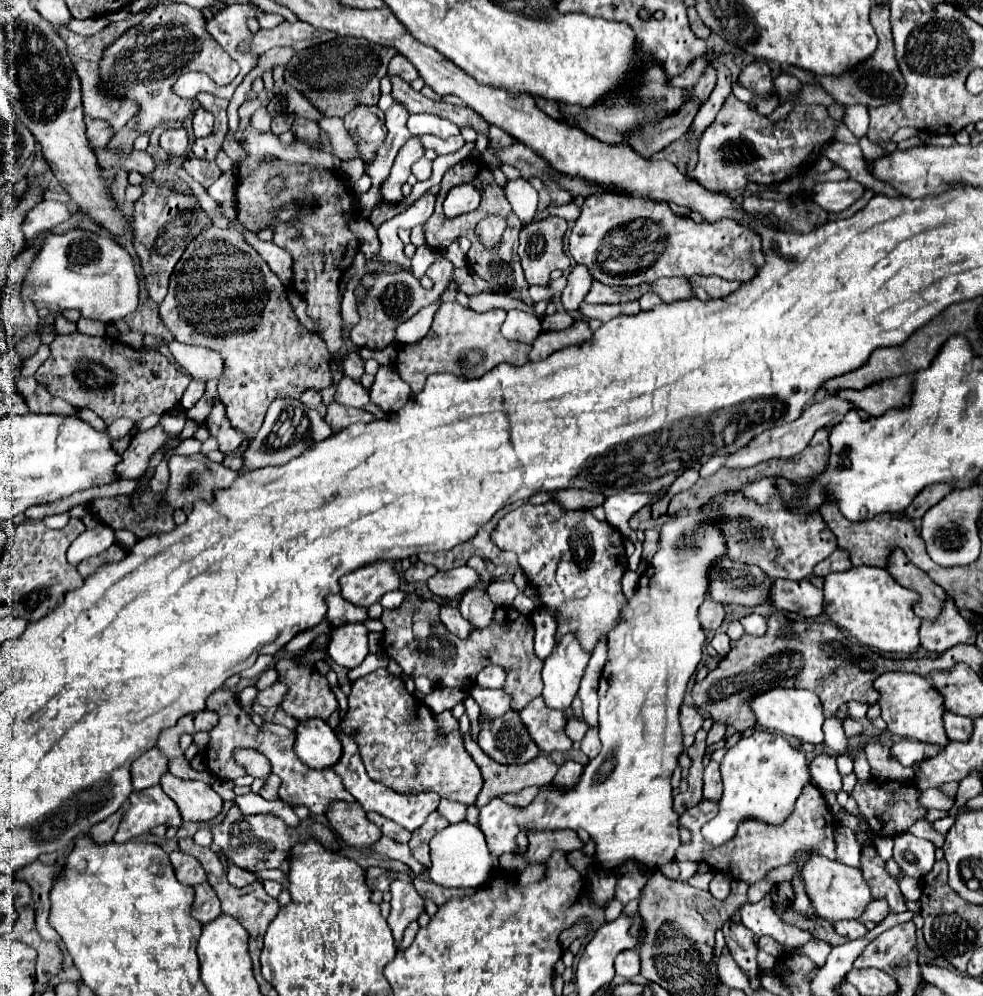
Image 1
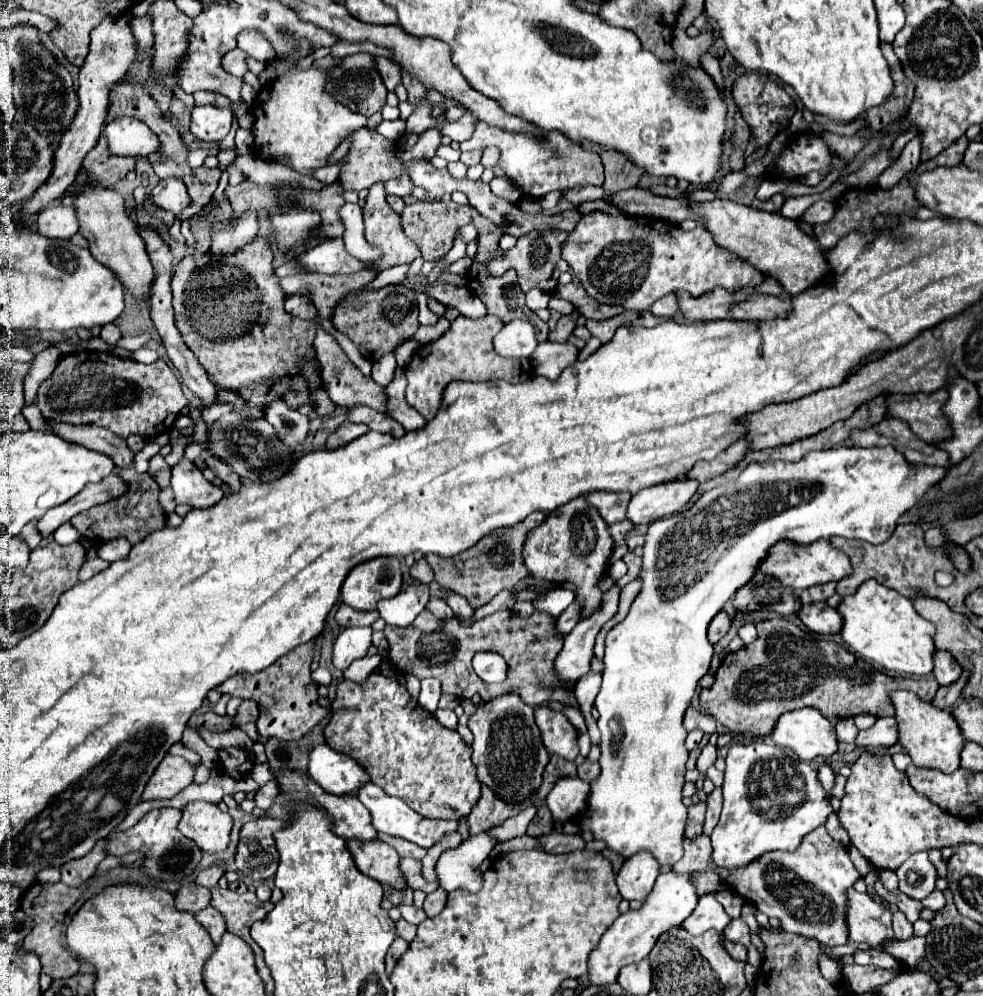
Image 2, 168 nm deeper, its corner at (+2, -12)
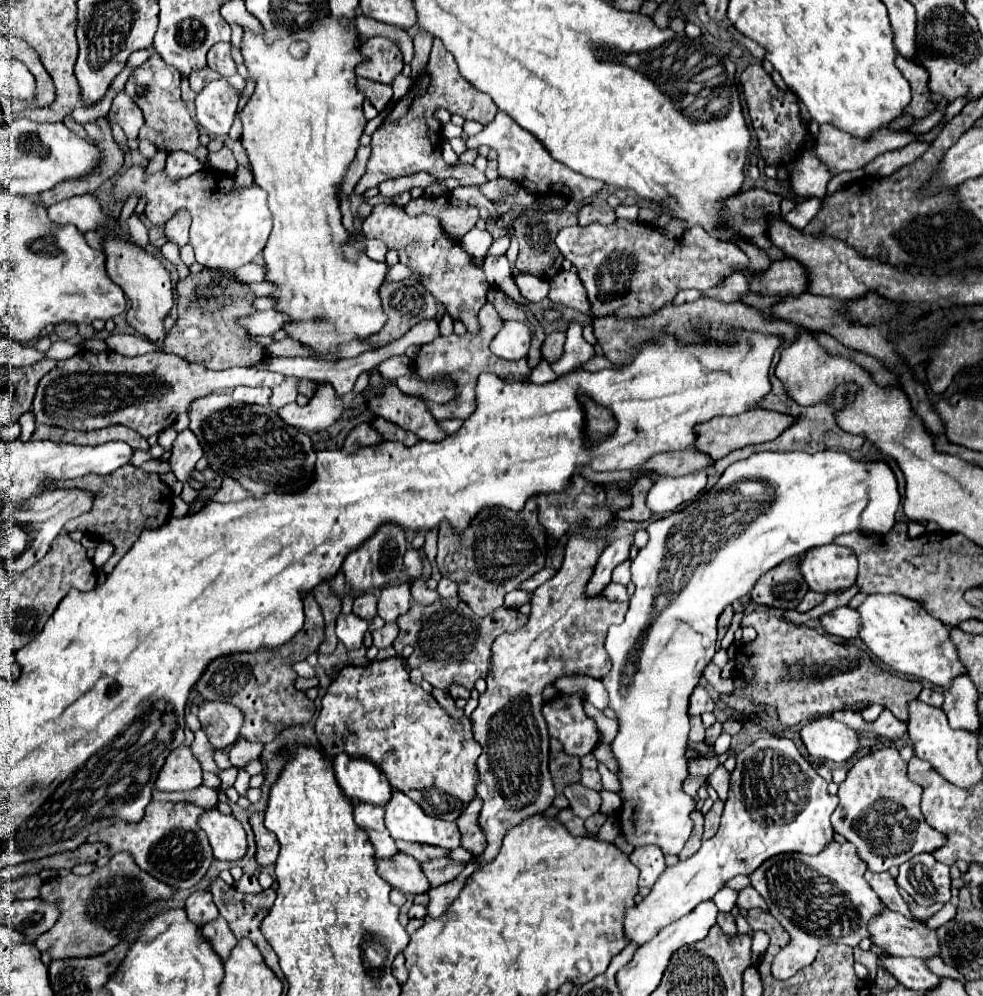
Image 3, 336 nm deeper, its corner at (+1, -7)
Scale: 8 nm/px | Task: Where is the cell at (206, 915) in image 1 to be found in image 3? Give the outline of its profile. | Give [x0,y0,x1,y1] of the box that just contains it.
[201,917,237,961]

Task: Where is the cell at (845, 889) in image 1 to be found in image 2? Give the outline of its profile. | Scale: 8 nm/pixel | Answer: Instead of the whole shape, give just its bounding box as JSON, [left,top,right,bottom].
[846,888,892,948]

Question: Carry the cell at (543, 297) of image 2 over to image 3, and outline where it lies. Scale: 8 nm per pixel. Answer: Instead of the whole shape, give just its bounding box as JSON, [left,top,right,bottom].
[513,267,549,301]

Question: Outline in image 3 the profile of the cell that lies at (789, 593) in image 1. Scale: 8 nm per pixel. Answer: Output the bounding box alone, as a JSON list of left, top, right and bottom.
[821,607,861,639]

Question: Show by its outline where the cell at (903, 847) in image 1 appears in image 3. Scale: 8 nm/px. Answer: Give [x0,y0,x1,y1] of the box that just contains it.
[897,853,951,907]

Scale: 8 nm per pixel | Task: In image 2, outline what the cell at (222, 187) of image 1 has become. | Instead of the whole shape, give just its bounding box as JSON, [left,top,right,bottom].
[150,178,190,214]

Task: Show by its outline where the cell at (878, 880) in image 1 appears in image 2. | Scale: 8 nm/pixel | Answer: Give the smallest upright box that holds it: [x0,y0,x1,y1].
[874,882,922,922]

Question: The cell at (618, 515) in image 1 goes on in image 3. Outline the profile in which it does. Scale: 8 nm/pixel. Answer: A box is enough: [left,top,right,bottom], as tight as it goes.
[647,473,707,515]

